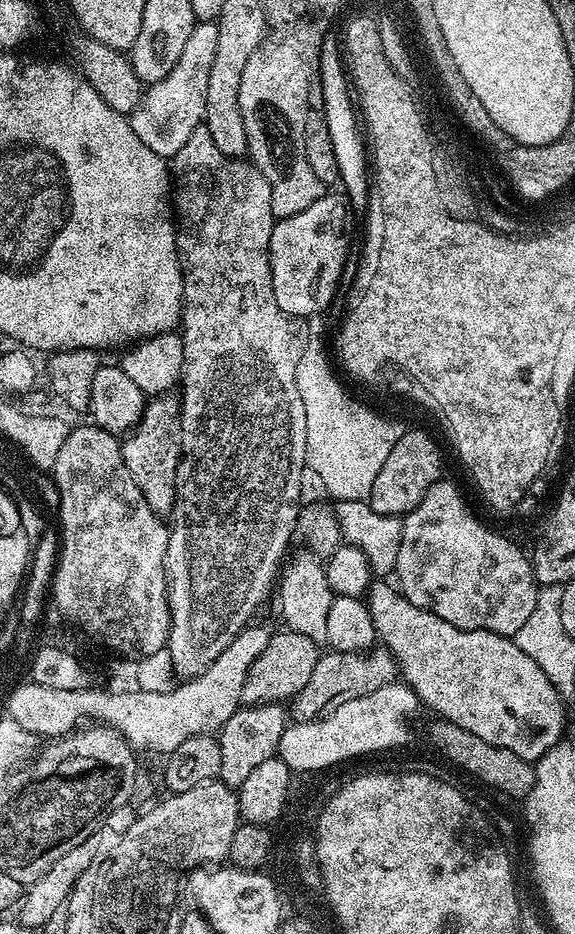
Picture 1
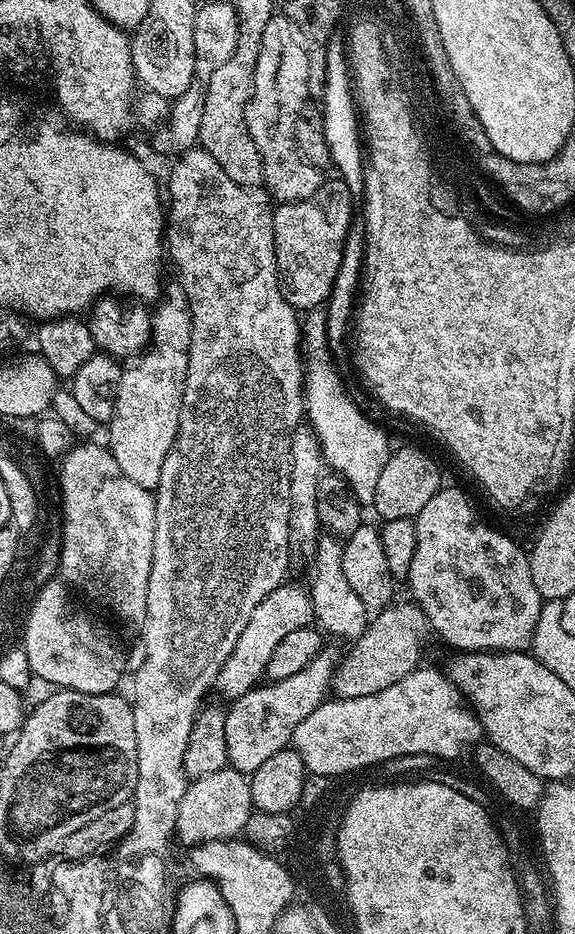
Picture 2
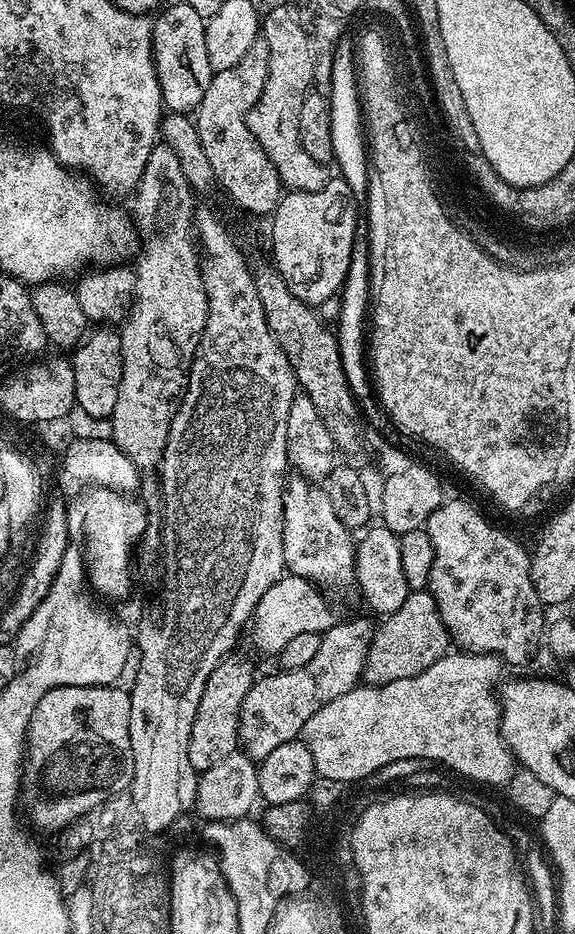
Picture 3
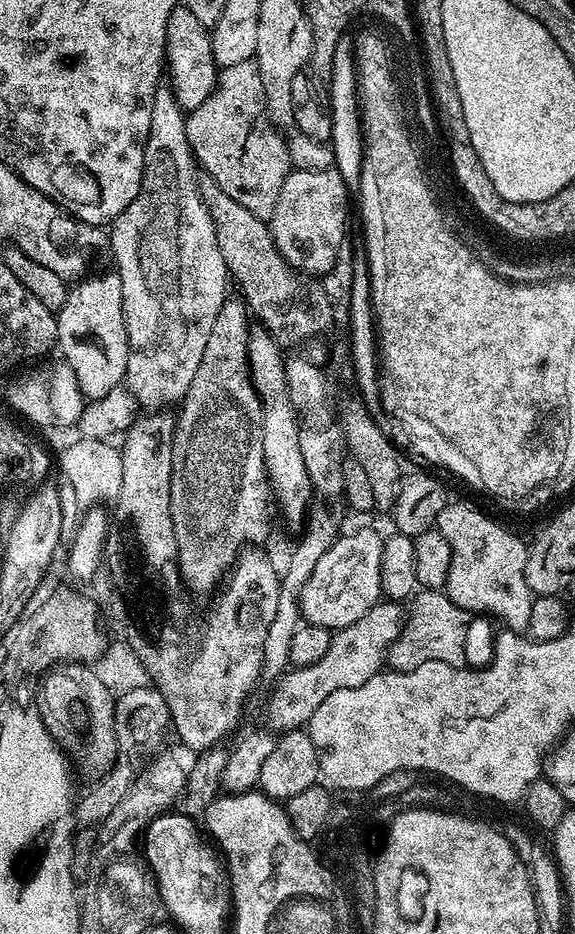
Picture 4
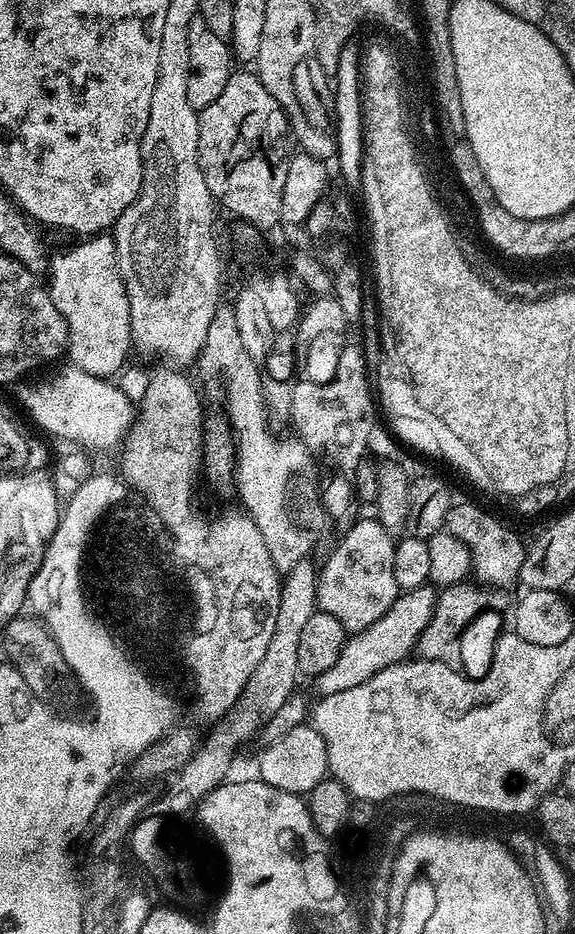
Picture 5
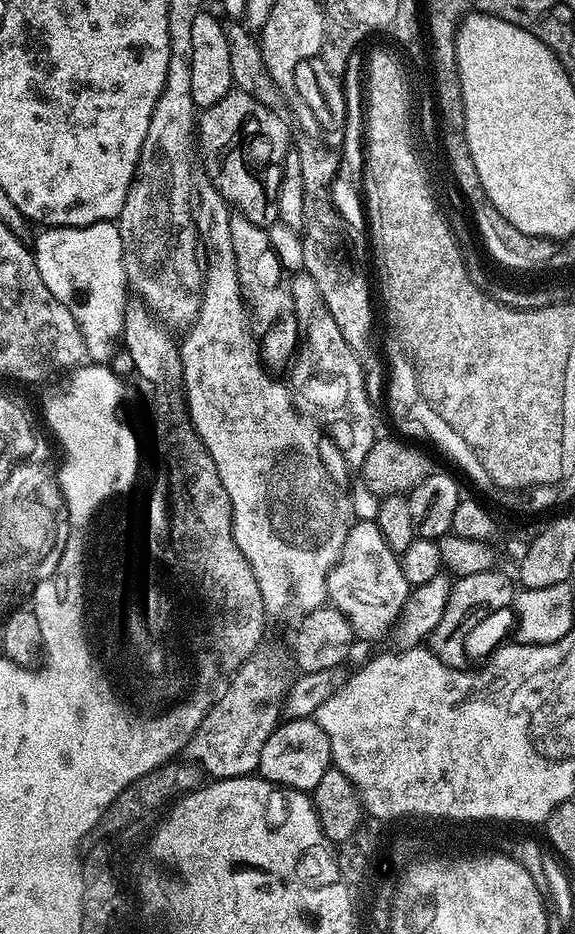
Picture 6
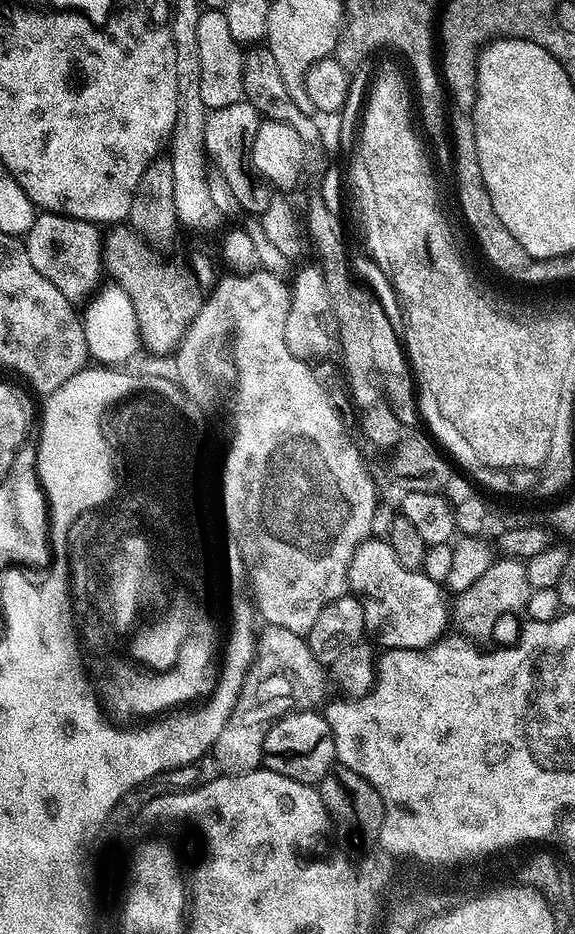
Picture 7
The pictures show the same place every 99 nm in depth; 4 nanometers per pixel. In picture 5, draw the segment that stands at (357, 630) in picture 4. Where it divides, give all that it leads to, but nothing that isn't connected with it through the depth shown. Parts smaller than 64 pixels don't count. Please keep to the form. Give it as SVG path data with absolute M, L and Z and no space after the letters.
M432 586L401 591L393 605L376 622L360 632L351 633L344 641L342 654L338 654L338 662L315 677L314 684L320 691L319 695L325 697L350 690L353 686L362 686L362 682L374 678L374 674L378 674L383 668L409 659L413 655L420 632L426 630L430 622L437 595L437 589Z

